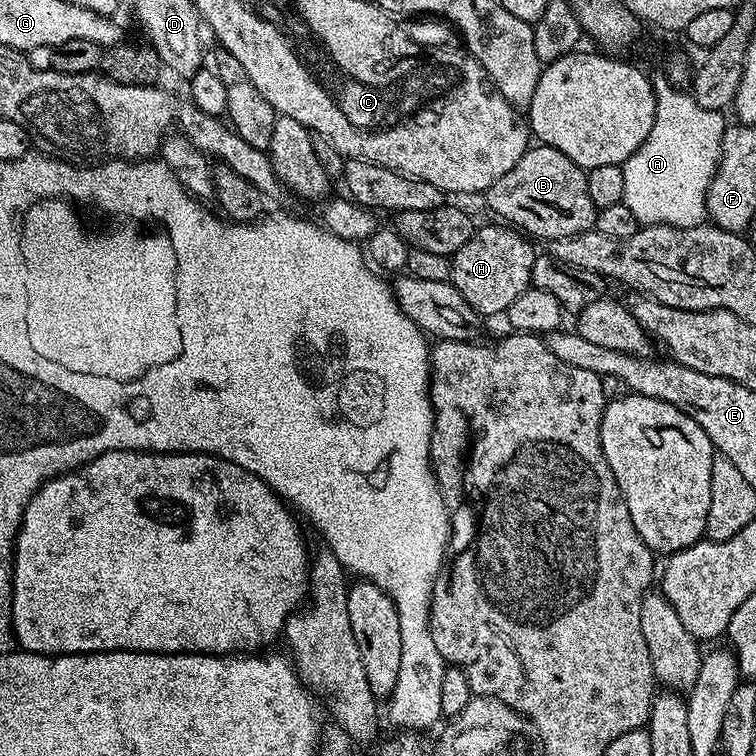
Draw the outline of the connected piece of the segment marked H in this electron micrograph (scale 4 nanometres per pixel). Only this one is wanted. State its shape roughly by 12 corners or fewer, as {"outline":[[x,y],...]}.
{"outline":[[477,227],[450,257],[450,282],[480,318],[530,287],[533,241]]}

